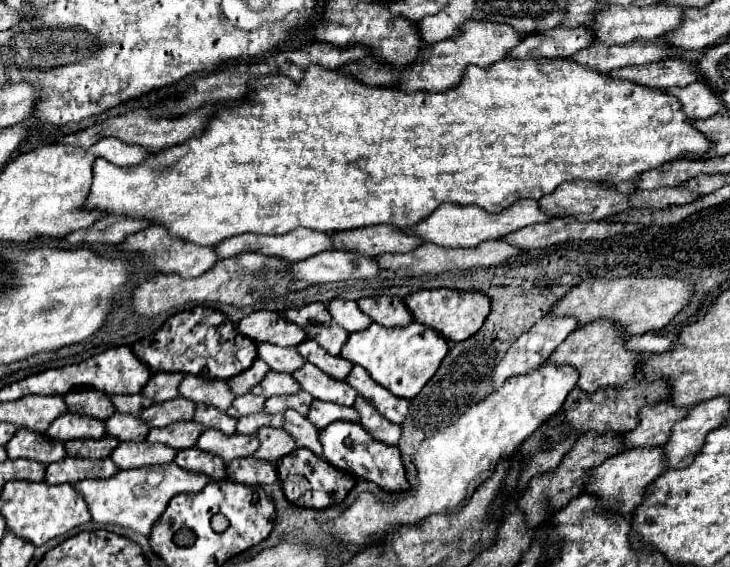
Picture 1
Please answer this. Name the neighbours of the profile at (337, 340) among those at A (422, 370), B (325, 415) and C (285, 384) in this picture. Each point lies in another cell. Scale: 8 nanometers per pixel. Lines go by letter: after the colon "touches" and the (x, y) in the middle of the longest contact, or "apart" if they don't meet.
A: touches (343, 344)
B: apart
C: apart

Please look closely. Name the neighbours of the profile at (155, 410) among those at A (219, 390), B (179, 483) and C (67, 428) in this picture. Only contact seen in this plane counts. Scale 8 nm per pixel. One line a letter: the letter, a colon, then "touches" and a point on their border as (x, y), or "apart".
A: touches (187, 399)
B: apart
C: apart

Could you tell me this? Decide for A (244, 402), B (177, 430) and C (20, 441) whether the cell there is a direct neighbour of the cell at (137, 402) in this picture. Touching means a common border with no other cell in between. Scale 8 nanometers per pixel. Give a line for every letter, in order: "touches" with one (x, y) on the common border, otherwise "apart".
A: apart
B: apart
C: apart

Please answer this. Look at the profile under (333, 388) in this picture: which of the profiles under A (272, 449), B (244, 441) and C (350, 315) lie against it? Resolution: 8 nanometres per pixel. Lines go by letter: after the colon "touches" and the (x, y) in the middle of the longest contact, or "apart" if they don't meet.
A: apart
B: apart
C: apart

